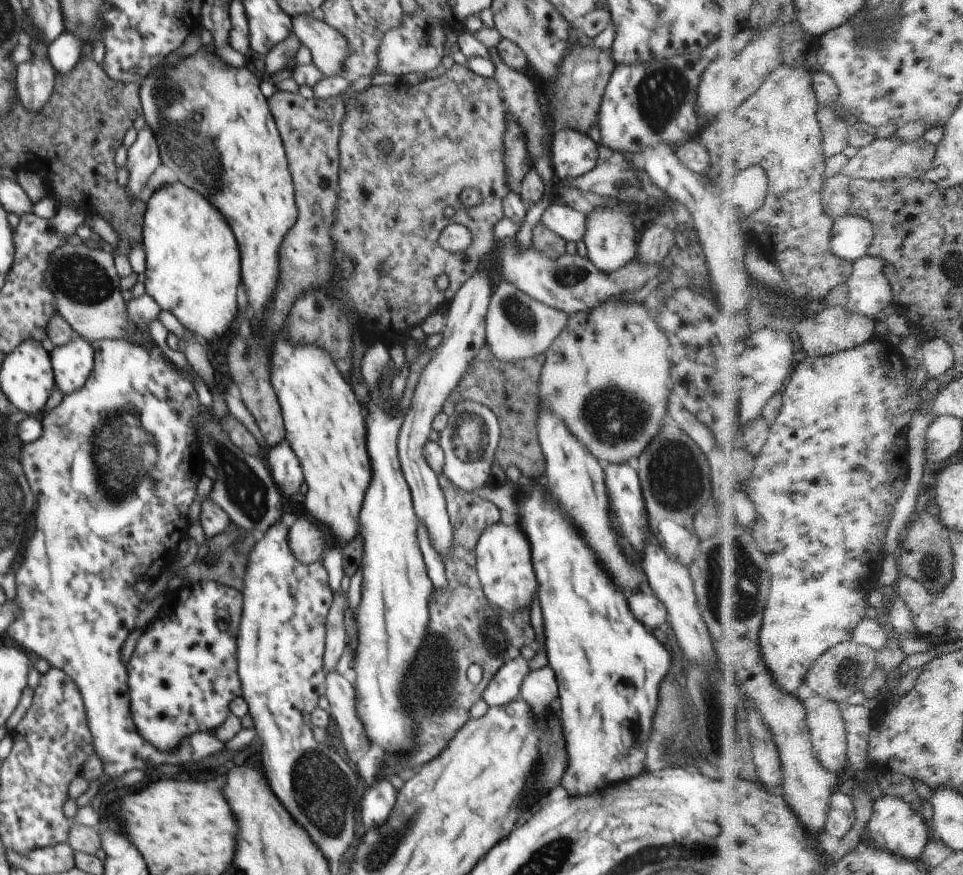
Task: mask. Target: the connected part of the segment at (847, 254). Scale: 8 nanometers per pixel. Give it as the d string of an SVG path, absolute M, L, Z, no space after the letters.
M848 213L839 218L833 228L833 251L843 259L856 262L869 254L877 231L865 216Z

